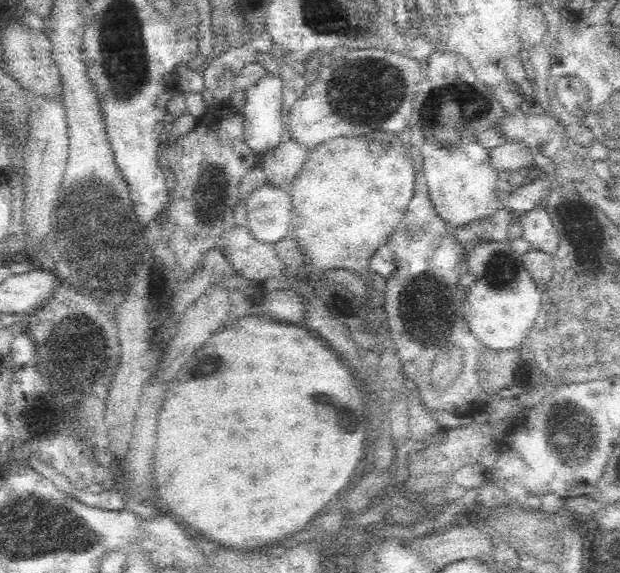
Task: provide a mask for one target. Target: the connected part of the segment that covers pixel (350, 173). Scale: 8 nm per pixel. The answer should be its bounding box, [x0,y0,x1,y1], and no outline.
[287,130,414,276]

